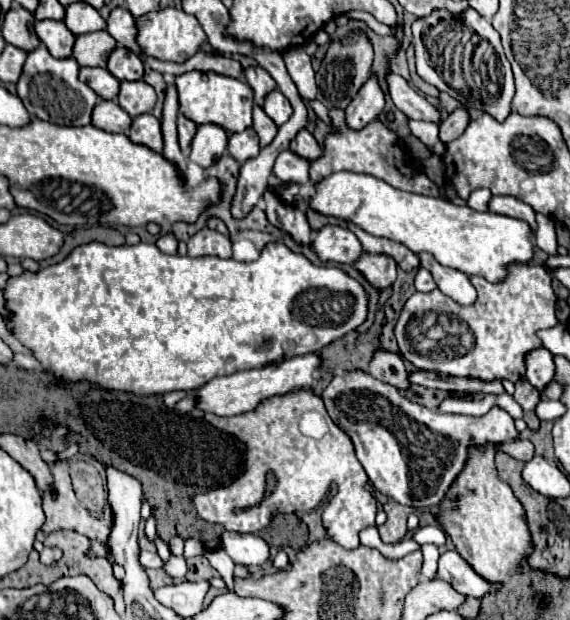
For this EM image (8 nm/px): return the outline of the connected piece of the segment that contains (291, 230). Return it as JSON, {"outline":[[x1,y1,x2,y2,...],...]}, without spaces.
{"outline":[[271,191,265,193,267,203,267,219,271,225,281,229,283,233,291,235,295,243,299,245,311,245,311,229,305,219,305,213,301,209,287,209,287,205,279,205,275,197,271,197]]}

